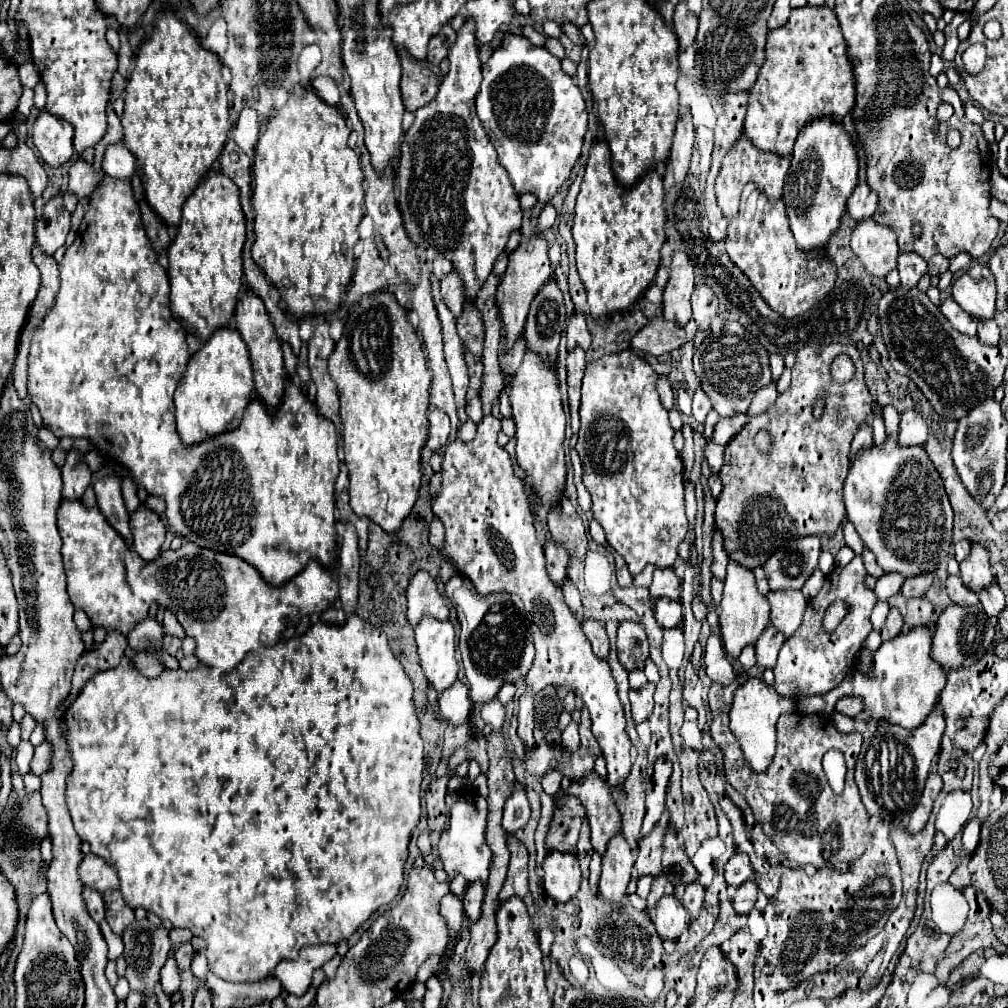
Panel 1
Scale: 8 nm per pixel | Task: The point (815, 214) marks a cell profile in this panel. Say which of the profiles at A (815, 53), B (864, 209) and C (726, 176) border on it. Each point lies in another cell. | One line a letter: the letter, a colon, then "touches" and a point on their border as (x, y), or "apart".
A: touches (808, 124)
B: touches (849, 197)
C: touches (785, 177)

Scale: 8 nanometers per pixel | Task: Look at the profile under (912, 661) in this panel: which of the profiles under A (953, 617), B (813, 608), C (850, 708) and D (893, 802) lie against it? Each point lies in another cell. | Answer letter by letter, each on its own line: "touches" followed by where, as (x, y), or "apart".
A: touches (931, 653)
B: touches (844, 680)
C: touches (857, 698)
D: touches (901, 725)

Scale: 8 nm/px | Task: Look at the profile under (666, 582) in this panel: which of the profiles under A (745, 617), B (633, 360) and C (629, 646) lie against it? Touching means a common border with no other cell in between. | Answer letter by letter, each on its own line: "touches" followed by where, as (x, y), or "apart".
A: apart
B: touches (664, 567)
C: apart

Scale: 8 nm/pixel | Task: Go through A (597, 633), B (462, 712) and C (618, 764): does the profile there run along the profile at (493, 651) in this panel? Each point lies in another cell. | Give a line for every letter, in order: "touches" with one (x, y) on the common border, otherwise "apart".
A: apart
B: touches (468, 693)
C: touches (523, 612)

